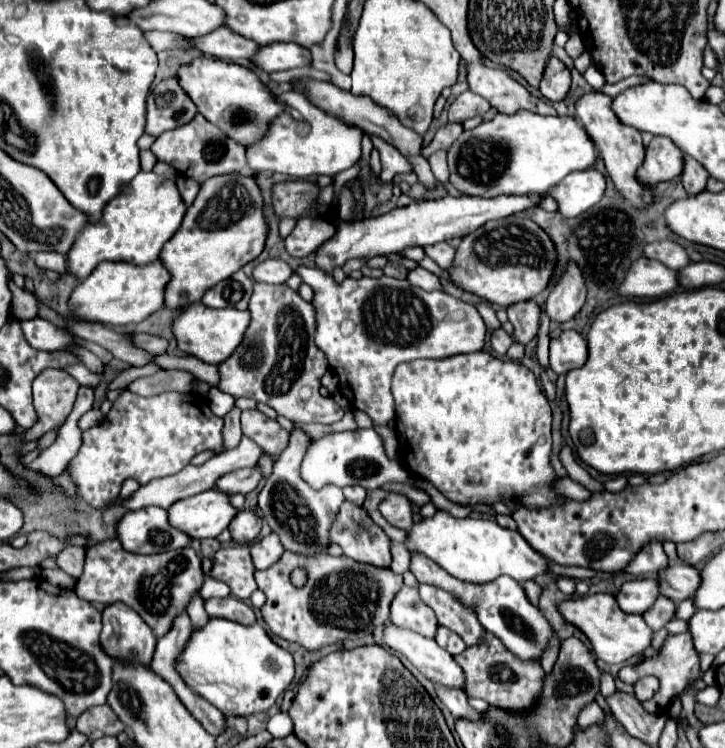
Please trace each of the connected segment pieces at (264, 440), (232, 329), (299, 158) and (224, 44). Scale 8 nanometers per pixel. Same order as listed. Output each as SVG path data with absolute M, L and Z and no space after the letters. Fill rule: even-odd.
M245 410L241 414L241 428L243 434L255 440L269 456L277 456L289 440L289 432L281 428L277 420L267 418L259 410Z
M197 302L197 304L191 304L175 320L173 334L183 352L193 354L209 364L221 364L221 360L227 360L237 350L237 344L241 344L241 338L245 336L247 326L249 326L249 310L233 310L233 308L215 310Z
M285 92L279 96L281 102L297 108L303 116L303 120L295 120L289 114L281 114L273 120L267 136L247 148L247 164L253 172L271 170L281 172L291 178L309 178L319 174L335 176L347 168L351 168L361 158L361 138L363 132L357 126L347 126L341 120L321 112L313 104L305 100L299 92ZM307 126L307 132L301 134L299 128Z
M225 26L213 30L203 38L193 38L197 50L201 54L209 54L223 60L247 60L259 52L259 44L245 36L237 36L237 32L229 32Z

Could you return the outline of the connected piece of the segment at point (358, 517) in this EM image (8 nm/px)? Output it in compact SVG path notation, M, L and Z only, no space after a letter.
M345 500L329 528L329 540L343 548L343 554L357 560L369 562L375 566L389 566L389 538L387 534L371 520L367 510Z

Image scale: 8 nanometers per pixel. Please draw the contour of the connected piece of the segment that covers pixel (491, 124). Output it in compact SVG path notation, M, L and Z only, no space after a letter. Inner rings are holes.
M529 110L515 112L513 116L497 114L489 122L481 122L473 130L465 130L449 150L449 172L451 184L469 196L509 196L509 194L545 194L549 186L557 184L575 170L595 168L599 160L597 146L585 132L585 128L571 116L541 116Z

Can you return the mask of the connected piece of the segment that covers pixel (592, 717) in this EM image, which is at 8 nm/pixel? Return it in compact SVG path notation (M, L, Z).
M597 702L587 704L587 706L581 710L581 714L579 714L579 726L581 726L581 728L587 728L587 726L599 724L599 722L603 722L603 710L599 708Z

